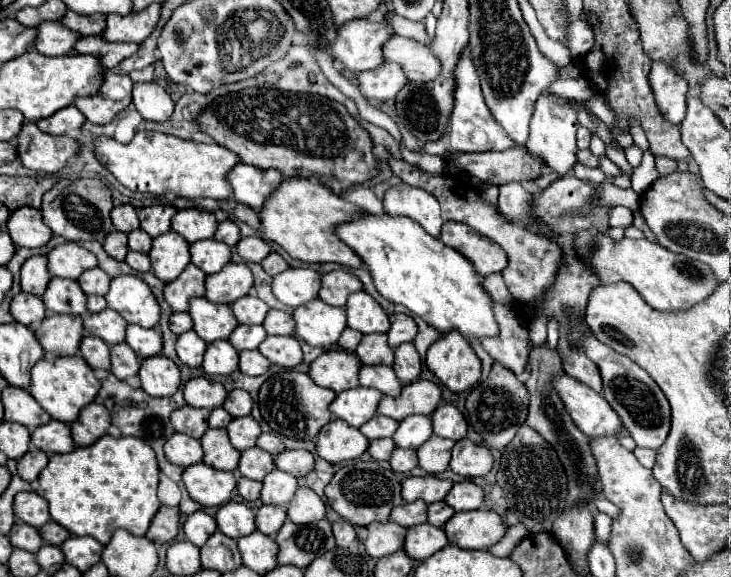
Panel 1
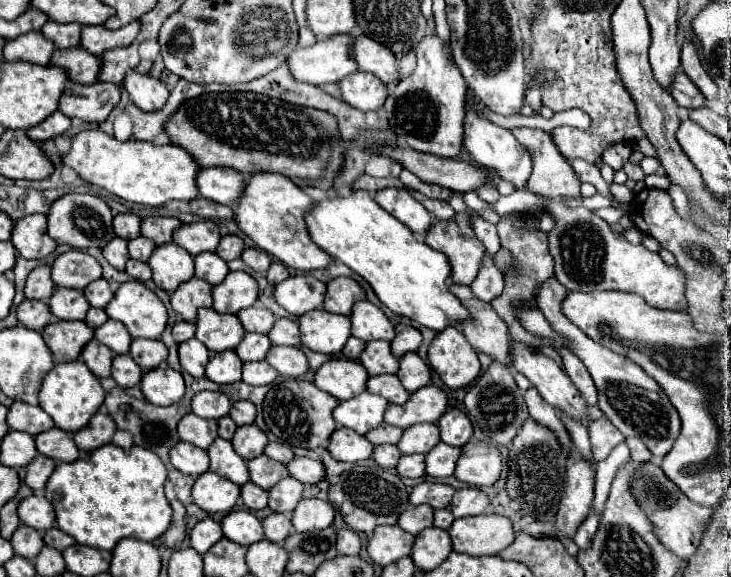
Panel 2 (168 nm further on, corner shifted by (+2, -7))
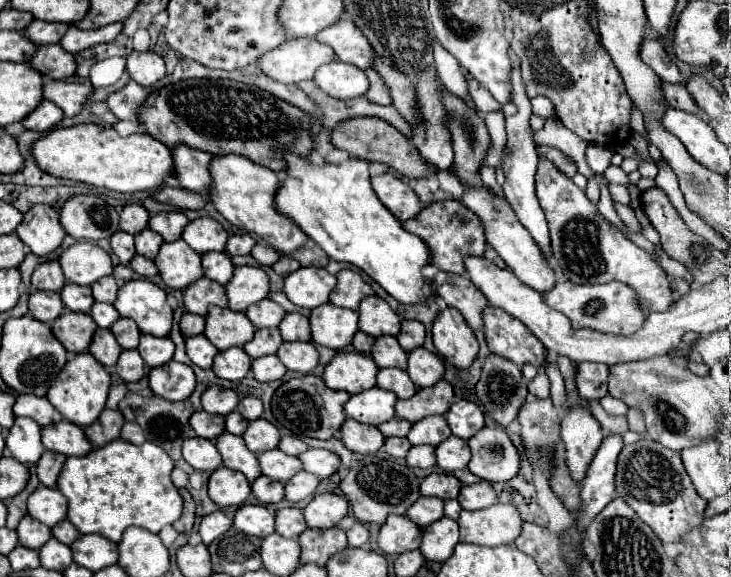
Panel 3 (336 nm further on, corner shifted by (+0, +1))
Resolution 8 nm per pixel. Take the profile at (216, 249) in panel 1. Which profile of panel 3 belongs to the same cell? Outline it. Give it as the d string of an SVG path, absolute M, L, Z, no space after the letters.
M207 252L203 258L203 274L219 284L227 284L233 276L233 264L227 252Z

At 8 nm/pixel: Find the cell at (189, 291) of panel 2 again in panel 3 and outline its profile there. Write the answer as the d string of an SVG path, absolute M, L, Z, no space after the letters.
M199 278L193 284L189 284L183 290L183 304L187 308L187 312L191 314L199 314L205 316L207 314L207 306L209 304L217 304L217 306L227 306L227 296L225 296L225 288L209 278Z

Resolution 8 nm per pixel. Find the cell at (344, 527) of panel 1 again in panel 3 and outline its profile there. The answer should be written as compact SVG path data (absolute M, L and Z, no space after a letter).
M355 522L355 524L347 530L347 540L349 540L349 546L355 546L355 548L367 546L369 530L367 530L361 522Z

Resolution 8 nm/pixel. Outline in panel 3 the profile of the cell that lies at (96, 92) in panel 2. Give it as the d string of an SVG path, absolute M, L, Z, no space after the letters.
M67 78L67 80L51 80L43 86L43 96L57 104L65 116L77 116L89 96L95 92L95 86L87 78Z

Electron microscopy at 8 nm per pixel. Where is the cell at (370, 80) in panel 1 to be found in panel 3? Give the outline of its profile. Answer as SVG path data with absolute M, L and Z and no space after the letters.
M331 62L321 66L315 74L315 82L329 96L343 100L365 96L365 92L369 90L369 80L365 72L343 62Z

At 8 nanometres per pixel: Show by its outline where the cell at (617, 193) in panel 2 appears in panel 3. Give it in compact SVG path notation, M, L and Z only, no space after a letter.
M609 184L609 192L611 192L611 198L621 202L621 204L629 204L629 192L627 192L627 186L621 186L621 184Z

